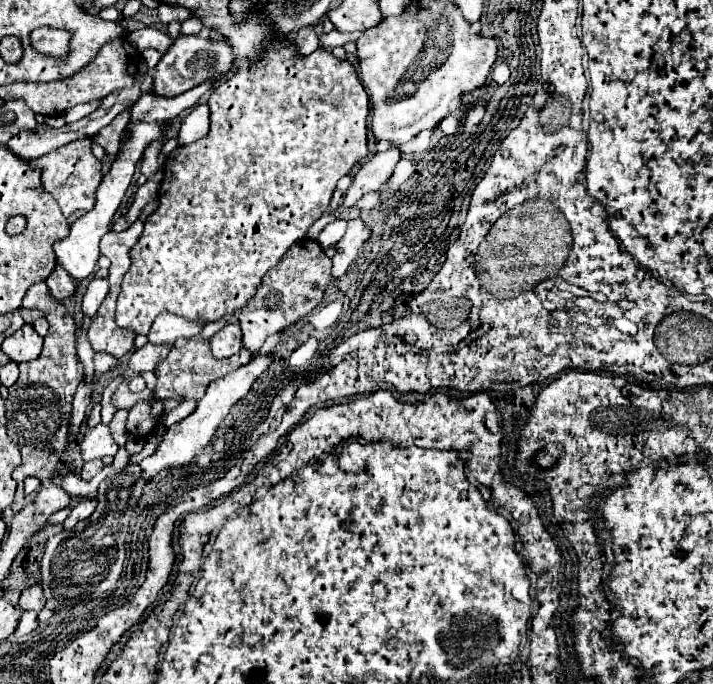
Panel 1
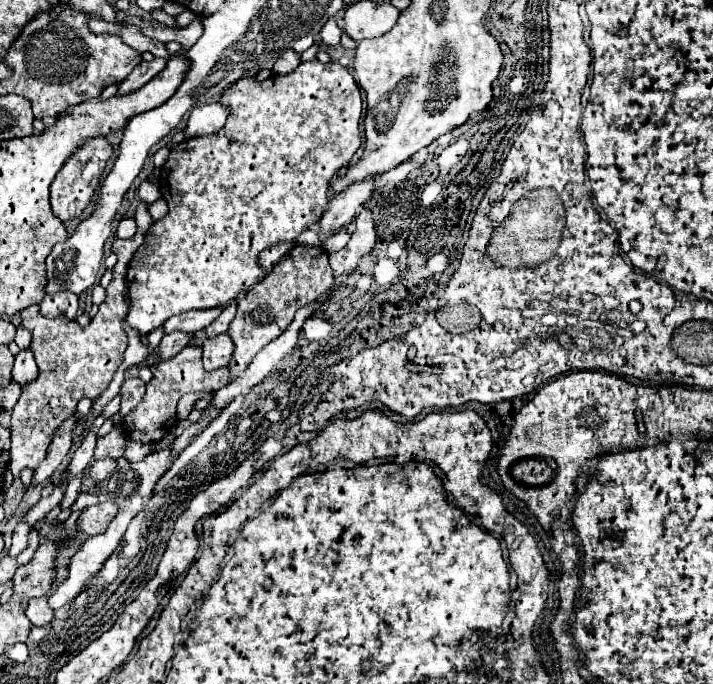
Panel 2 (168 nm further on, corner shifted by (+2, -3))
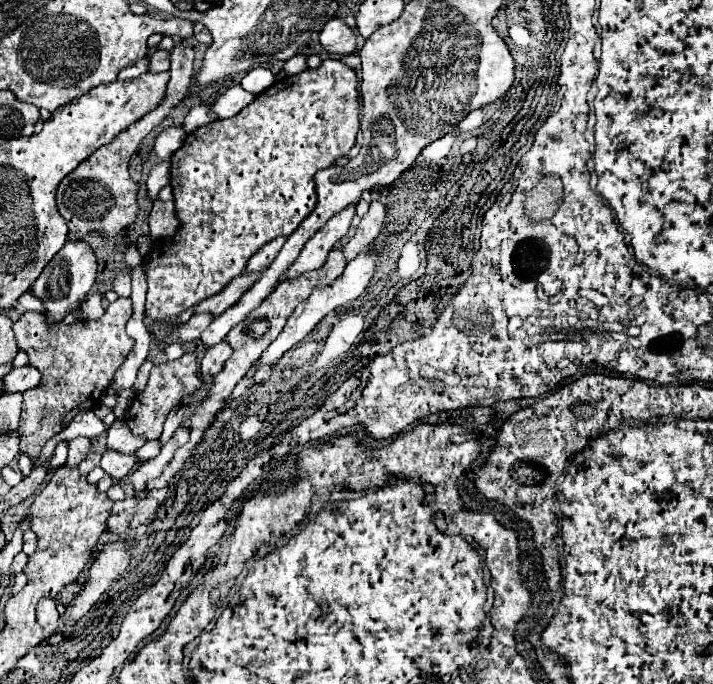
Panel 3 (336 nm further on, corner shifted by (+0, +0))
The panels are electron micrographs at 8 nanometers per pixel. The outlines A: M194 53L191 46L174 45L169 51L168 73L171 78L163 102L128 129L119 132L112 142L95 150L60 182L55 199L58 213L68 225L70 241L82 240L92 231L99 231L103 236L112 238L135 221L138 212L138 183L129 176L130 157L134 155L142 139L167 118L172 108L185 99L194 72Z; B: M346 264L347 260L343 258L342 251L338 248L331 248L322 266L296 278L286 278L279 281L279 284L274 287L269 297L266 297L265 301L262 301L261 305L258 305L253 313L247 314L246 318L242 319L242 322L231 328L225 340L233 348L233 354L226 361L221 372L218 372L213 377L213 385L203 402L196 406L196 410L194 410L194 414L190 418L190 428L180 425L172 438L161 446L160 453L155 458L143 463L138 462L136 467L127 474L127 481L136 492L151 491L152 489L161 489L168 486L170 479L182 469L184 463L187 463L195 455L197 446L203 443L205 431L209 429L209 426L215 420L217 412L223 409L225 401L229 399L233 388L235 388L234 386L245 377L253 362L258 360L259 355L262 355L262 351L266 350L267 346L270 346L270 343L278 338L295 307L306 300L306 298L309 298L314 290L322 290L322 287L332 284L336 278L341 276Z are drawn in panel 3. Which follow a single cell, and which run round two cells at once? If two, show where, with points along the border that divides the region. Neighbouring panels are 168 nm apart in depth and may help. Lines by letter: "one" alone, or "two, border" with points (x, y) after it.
A: one
B: two, border (189, 428), (187, 440), (173, 454), (161, 473), (145, 486), (145, 490)

